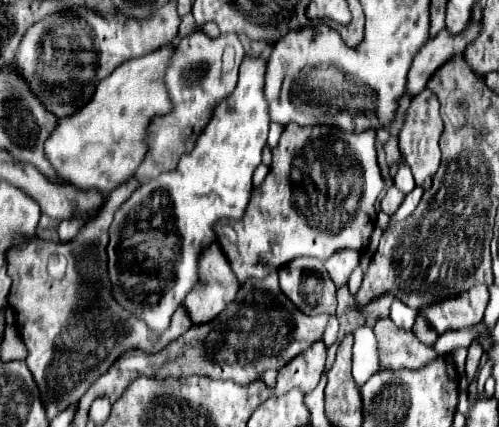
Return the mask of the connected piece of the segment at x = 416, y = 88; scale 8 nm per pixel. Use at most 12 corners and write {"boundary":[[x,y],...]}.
{"boundary":[[480,22],[457,37],[443,29],[413,59],[405,93],[417,97],[429,77],[479,37]]}

